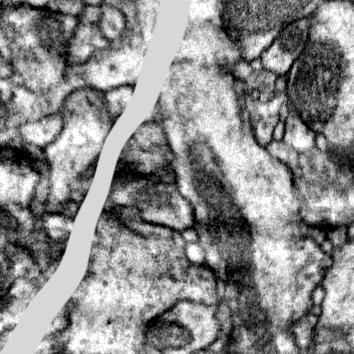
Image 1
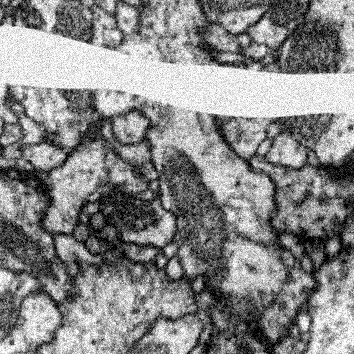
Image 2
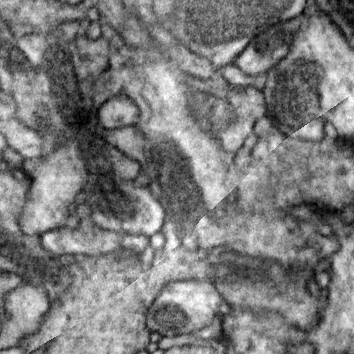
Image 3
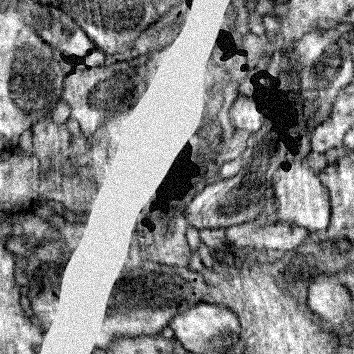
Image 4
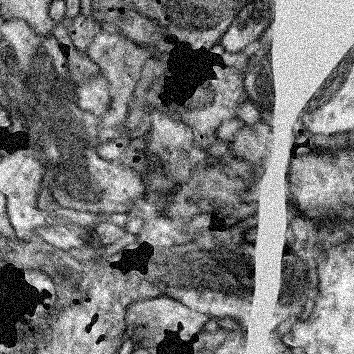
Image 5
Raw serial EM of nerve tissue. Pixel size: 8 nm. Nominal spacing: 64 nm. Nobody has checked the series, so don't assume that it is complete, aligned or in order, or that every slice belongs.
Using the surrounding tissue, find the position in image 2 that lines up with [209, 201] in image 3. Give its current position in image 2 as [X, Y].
[223, 203]

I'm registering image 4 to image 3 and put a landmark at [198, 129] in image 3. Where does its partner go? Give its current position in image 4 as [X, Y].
[120, 108]

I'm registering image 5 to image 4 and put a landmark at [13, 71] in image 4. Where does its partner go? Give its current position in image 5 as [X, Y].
[346, 72]

